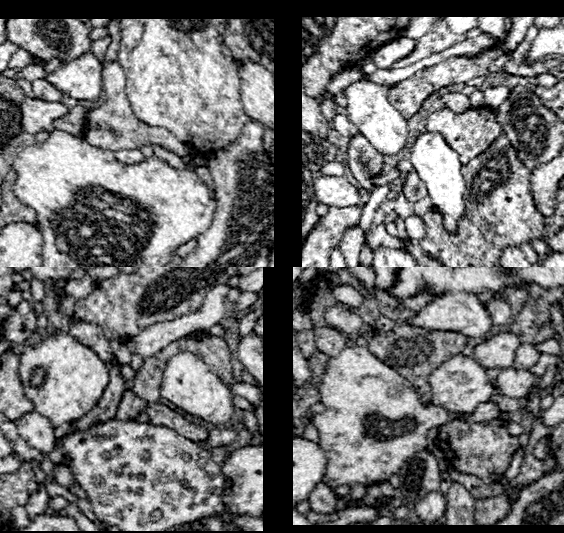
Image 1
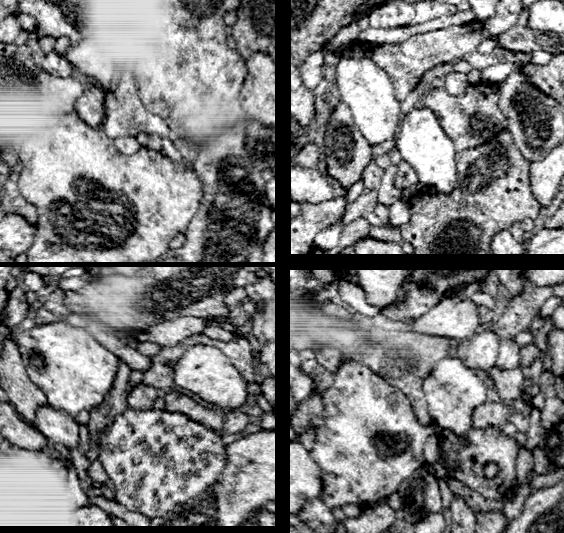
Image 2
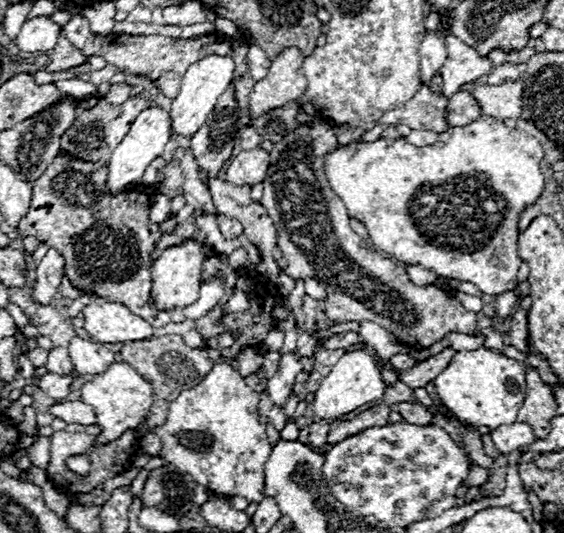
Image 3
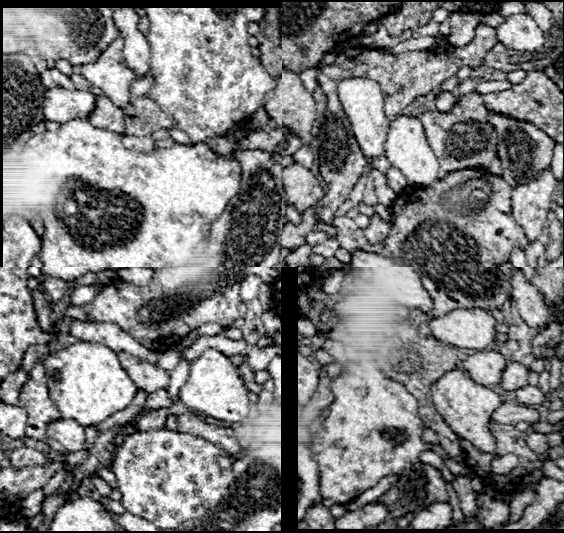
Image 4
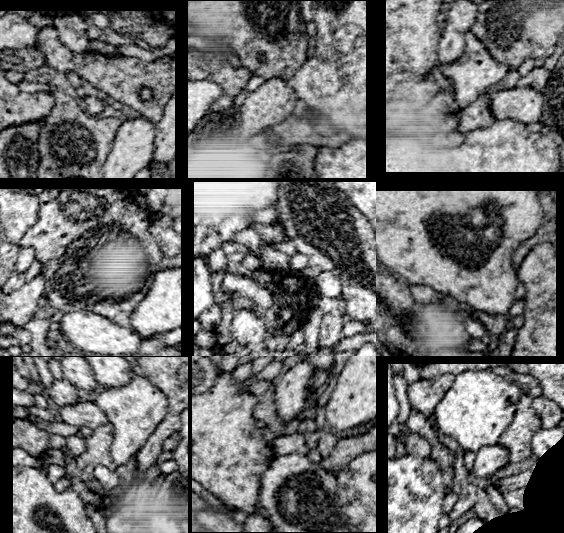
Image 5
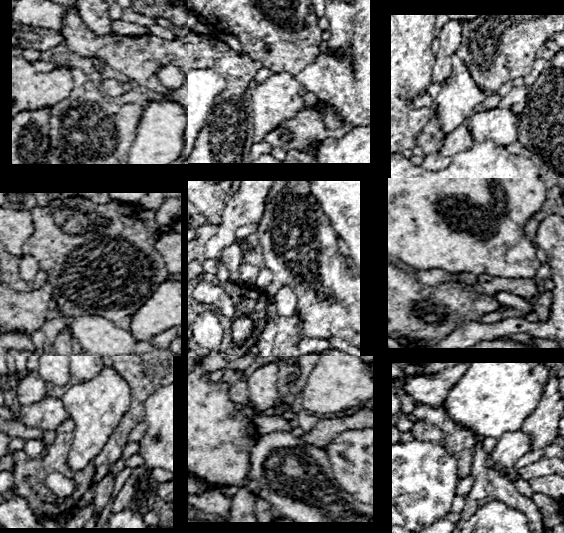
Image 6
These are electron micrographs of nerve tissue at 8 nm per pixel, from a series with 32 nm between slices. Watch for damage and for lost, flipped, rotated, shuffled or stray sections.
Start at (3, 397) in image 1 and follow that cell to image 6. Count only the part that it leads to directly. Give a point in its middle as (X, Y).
(541, 423)

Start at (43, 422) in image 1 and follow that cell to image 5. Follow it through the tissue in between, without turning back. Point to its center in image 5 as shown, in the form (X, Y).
(488, 460)

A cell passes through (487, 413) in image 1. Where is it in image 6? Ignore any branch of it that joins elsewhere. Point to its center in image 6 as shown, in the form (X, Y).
(47, 415)

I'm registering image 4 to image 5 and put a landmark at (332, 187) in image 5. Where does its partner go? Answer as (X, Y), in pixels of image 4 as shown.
(243, 193)

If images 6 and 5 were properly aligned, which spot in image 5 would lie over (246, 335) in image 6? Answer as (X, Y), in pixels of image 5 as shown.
(290, 324)

